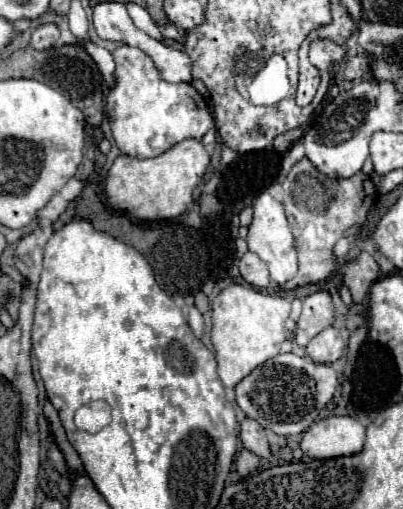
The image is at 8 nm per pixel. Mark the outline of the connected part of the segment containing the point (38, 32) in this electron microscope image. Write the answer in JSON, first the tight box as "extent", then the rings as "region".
{"extent":[30,25,60,49],"region":[[[40,25],[32,31],[30,45],[34,49],[50,49],[58,37],[60,37],[60,31],[56,25]]]}

